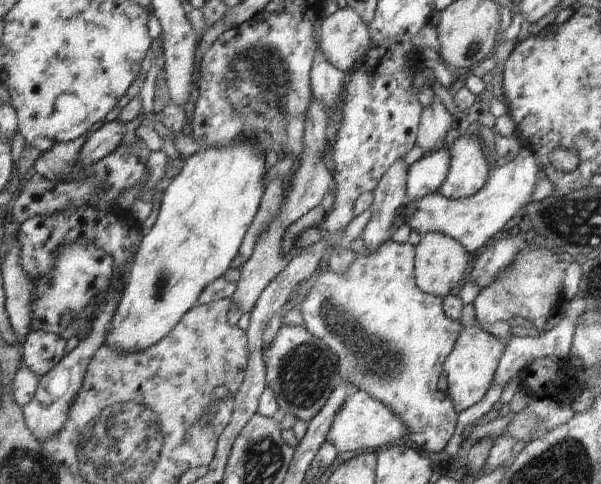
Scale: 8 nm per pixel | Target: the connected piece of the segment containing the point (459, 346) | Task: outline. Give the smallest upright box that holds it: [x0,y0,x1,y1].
[442,327,506,414]

